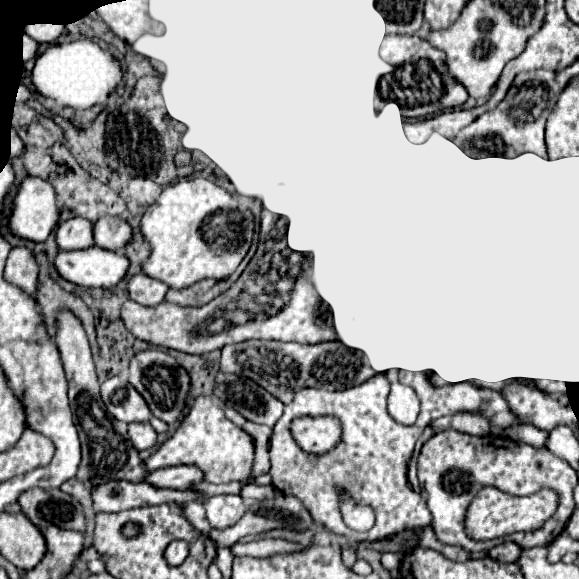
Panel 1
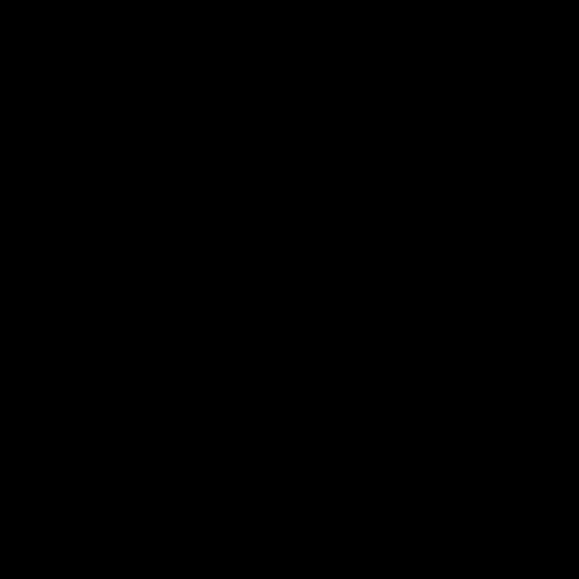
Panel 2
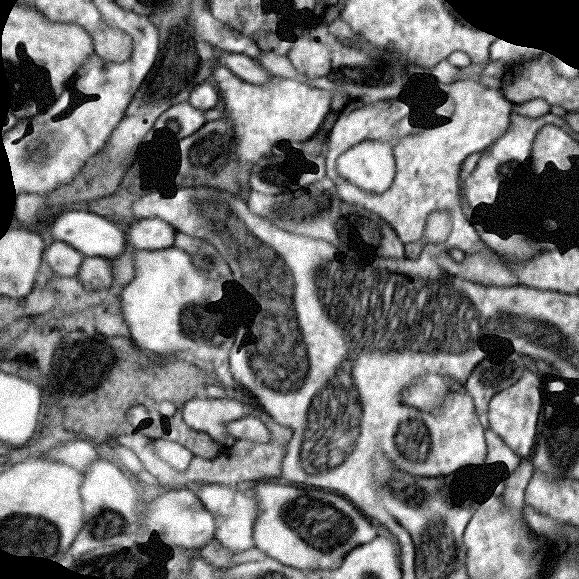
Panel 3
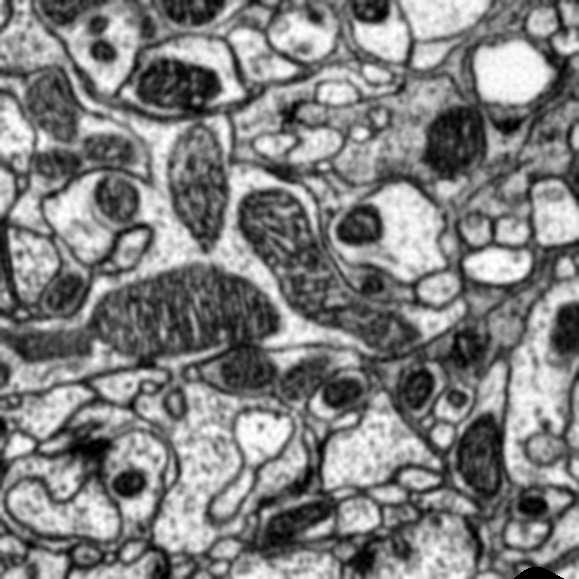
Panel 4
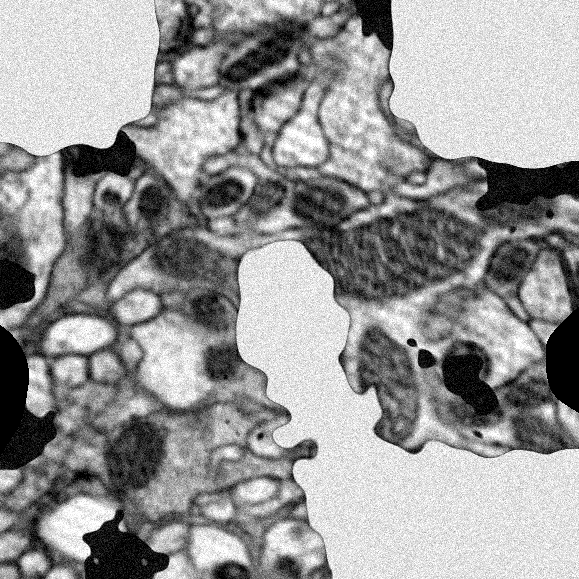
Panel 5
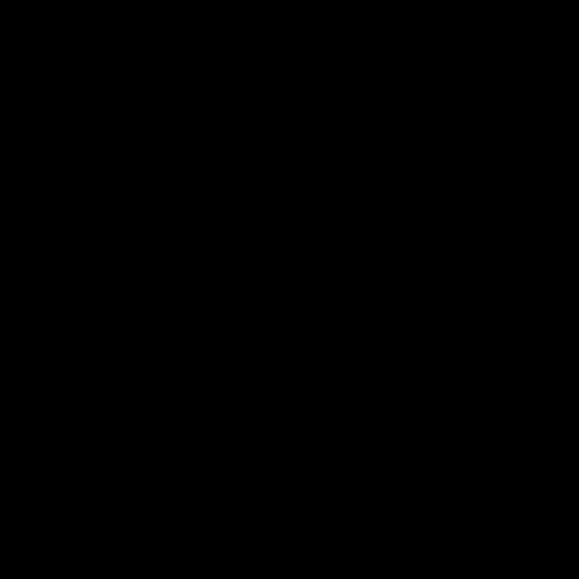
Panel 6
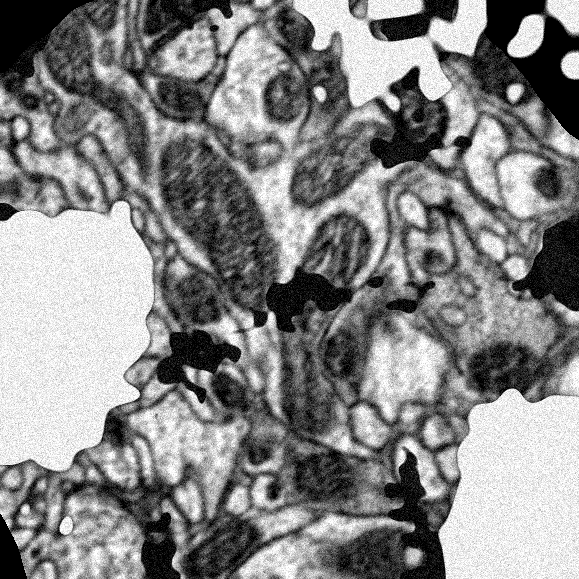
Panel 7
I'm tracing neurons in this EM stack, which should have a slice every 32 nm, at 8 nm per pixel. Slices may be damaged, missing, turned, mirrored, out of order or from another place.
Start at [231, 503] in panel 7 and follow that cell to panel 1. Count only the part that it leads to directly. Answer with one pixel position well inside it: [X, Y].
[142, 435]

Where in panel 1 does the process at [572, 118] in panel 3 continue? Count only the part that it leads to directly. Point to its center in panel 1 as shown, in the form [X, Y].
[508, 552]

